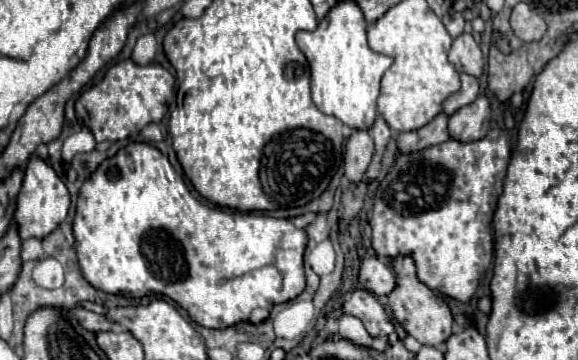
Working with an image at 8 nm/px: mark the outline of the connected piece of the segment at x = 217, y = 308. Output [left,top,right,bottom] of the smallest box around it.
[73,143,307,329]

